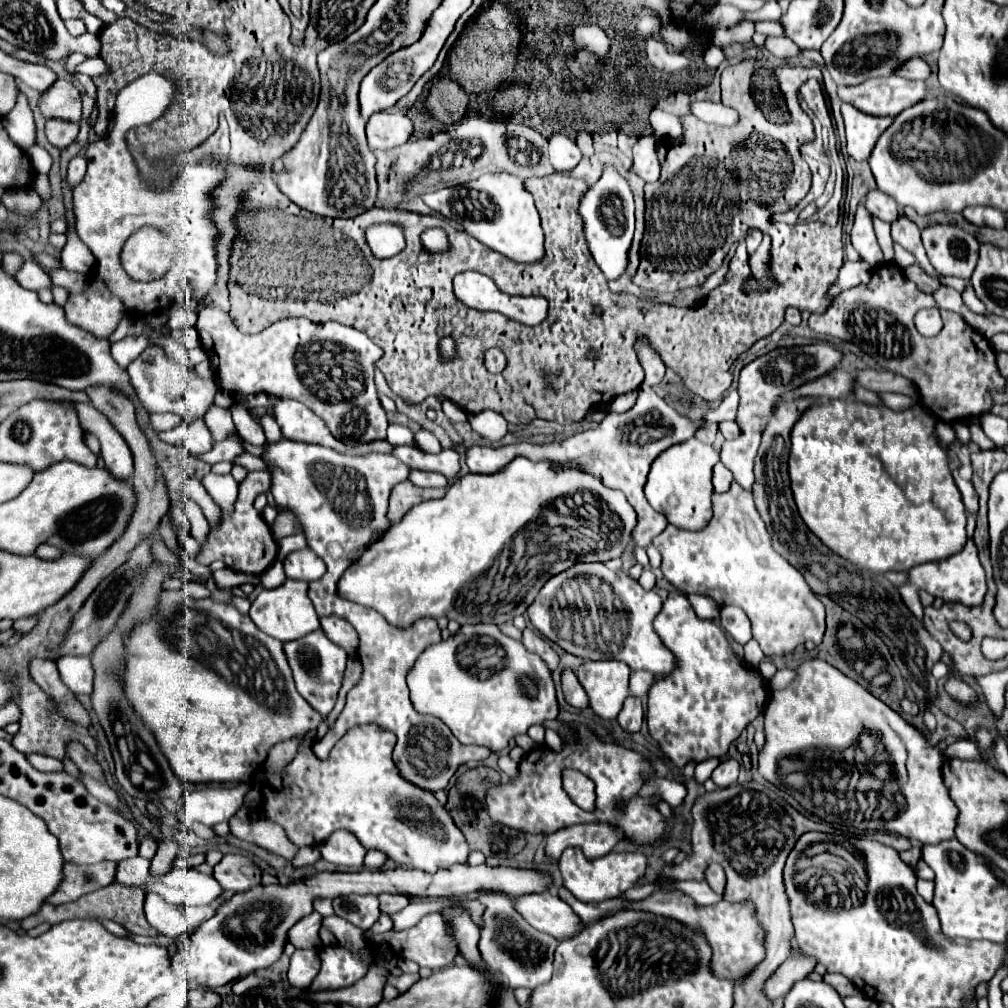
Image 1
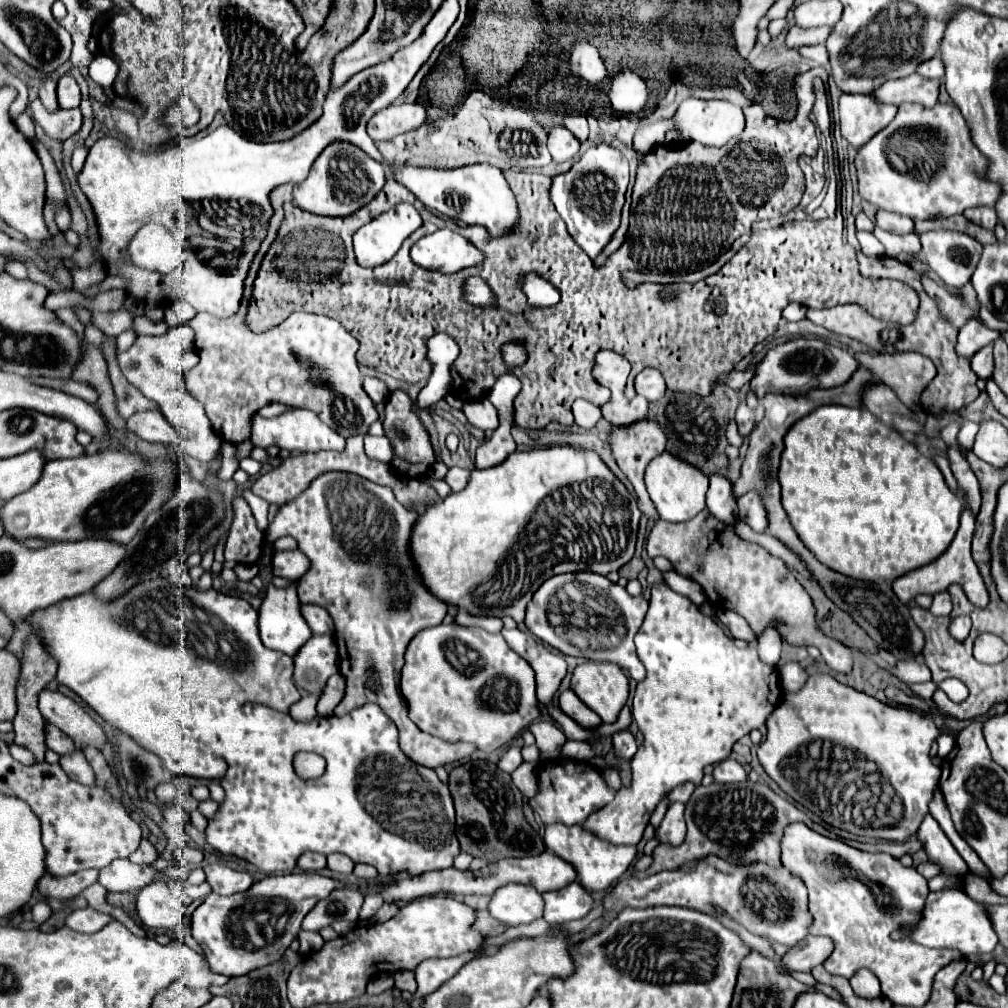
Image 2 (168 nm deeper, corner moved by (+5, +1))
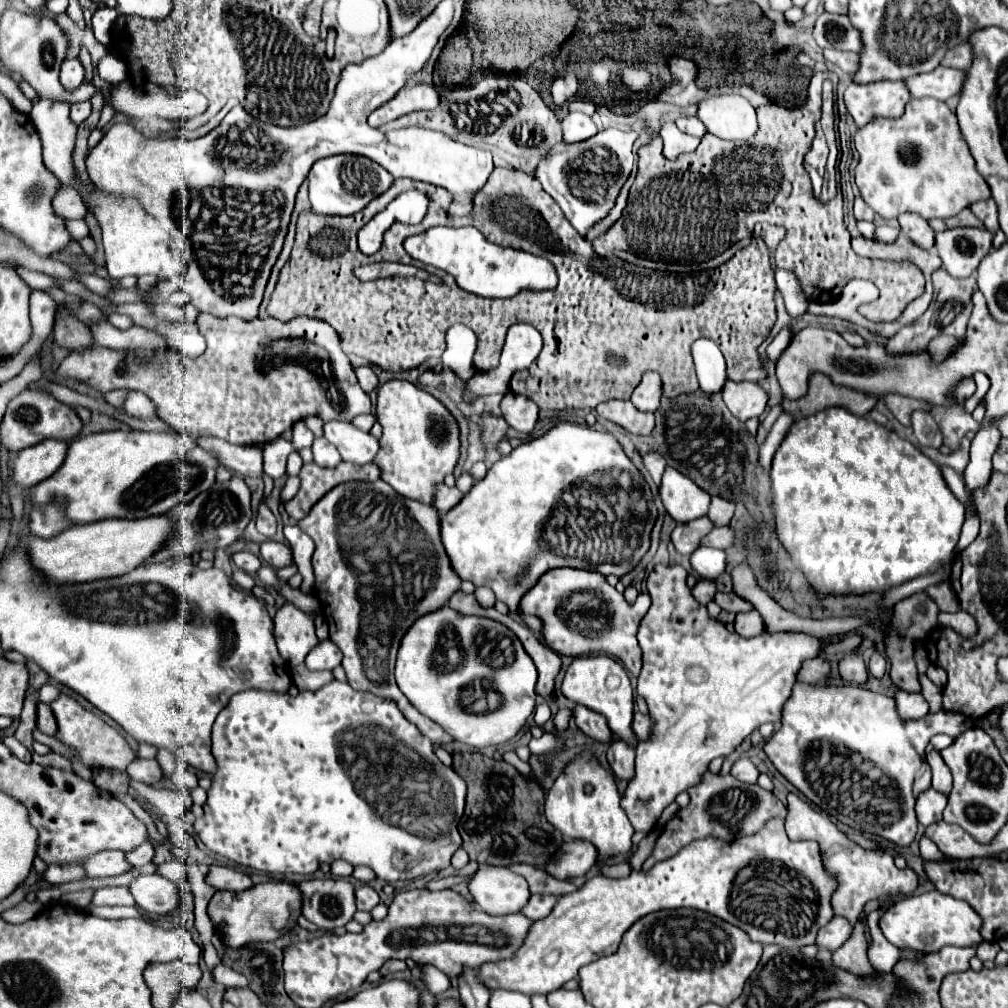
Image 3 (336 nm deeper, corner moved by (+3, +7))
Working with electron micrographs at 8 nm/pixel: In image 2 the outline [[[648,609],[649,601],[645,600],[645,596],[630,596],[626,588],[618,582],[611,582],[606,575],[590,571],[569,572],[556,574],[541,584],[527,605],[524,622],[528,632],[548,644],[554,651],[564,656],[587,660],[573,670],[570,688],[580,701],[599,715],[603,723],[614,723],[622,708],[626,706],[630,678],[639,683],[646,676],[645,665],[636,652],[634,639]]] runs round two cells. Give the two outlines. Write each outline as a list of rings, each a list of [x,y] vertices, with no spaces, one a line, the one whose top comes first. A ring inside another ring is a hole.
[[[590,571],[569,572],[556,574],[541,584],[527,605],[524,622],[528,632],[548,644],[554,651],[564,656],[585,658],[587,661],[611,662],[639,683],[645,679],[646,669],[636,652],[634,639],[648,609],[649,601],[645,600],[645,596],[630,596],[626,588],[618,582],[611,582],[606,575]]]
[[[586,661],[576,666],[571,678],[571,687],[580,701],[596,712],[604,723],[617,721],[629,697],[630,678],[626,671],[611,662]]]

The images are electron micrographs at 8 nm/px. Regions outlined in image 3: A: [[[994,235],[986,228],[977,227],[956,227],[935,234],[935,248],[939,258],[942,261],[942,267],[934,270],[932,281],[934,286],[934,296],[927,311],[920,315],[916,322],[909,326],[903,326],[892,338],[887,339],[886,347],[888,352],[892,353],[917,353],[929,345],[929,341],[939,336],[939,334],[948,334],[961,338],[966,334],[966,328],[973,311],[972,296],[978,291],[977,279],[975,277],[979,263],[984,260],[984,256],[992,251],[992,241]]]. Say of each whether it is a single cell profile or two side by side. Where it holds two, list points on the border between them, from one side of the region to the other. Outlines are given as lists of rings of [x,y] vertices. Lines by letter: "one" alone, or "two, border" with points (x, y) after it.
A: two, border (941, 267), (953, 276), (965, 277), (971, 274), (974, 276)

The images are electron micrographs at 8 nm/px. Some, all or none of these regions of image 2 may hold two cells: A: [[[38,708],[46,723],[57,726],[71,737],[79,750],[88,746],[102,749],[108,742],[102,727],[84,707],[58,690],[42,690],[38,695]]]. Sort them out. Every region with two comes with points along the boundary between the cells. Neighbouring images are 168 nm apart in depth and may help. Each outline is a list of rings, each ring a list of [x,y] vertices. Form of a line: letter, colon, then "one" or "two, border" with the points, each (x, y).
A: one

